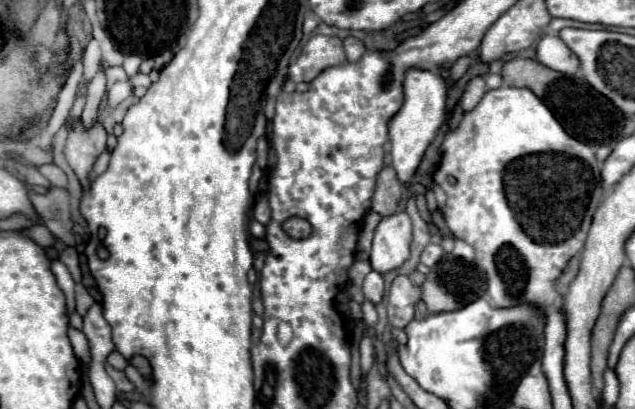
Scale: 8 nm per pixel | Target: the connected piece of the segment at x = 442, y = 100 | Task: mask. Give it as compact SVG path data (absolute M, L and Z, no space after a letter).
M410 68L406 72L402 108L388 122L388 132L392 142L392 150L390 150L392 166L400 182L408 182L414 176L426 148L430 146L438 128L442 126L446 112L446 94L448 94L448 86L438 72L420 70L420 68Z

